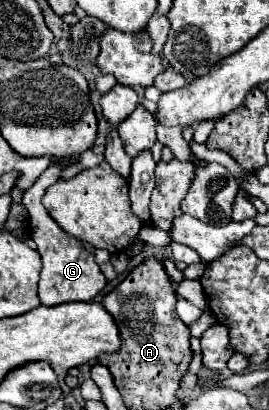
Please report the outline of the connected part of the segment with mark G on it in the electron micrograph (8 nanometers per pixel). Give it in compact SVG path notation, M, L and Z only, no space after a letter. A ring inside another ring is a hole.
M56 160L54 164L50 164L50 168L34 182L34 186L30 186L24 192L22 204L28 208L30 212L30 238L36 242L38 246L38 254L42 256L42 274L40 274L40 282L38 282L38 296L40 296L40 304L42 306L58 306L58 304L66 304L66 302L90 302L94 300L100 290L106 286L106 278L102 274L102 270L98 268L94 254L90 254L80 240L76 240L74 236L66 234L46 212L46 208L42 206L42 196L46 192L48 186L52 186L62 168L58 166L60 160Z

